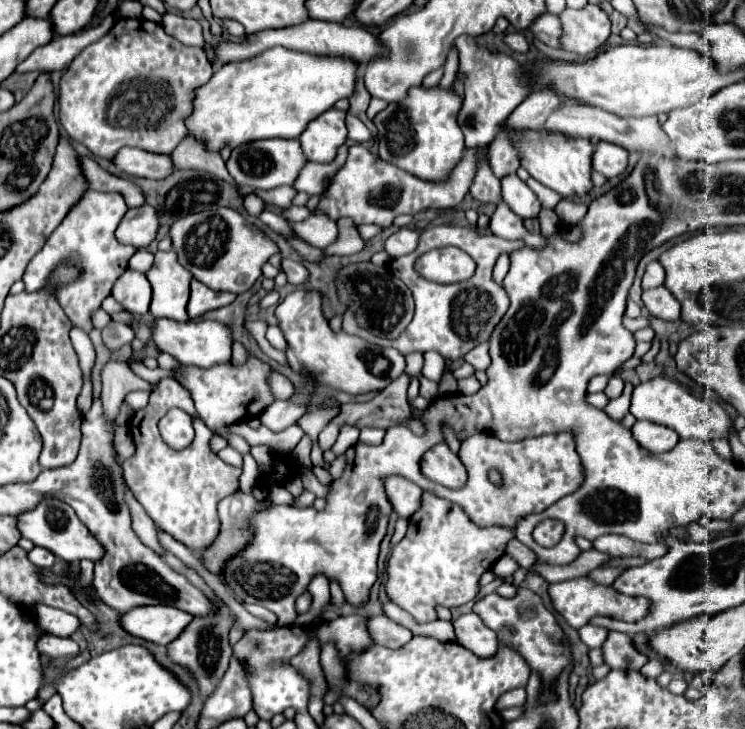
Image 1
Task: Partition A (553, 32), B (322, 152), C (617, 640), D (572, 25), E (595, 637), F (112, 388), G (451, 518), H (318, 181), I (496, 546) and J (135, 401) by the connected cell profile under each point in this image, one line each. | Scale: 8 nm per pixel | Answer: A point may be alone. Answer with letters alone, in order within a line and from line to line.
A
B
C
D
E
F
G I
H
J

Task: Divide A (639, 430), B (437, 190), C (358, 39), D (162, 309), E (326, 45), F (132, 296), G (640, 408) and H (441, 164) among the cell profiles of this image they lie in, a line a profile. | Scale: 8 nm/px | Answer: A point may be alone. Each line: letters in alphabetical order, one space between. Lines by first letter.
A
B
C E
D
F
G
H

